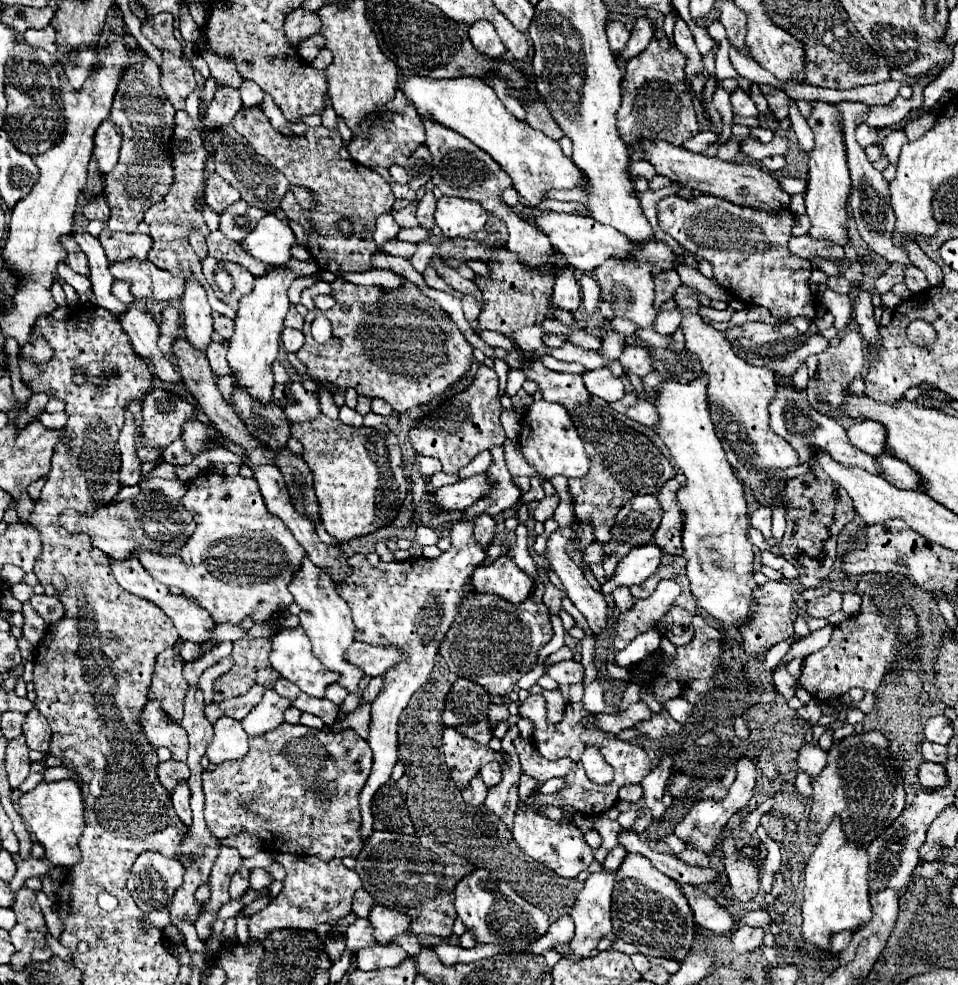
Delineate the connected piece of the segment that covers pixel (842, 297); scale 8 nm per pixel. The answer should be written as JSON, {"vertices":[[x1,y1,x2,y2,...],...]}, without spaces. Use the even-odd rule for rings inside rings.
{"vertices":[[828,288,828,290,822,294,822,302,824,302,824,306,828,308,828,312,832,312,834,318,836,318,834,326,836,326,838,330,844,330,846,324,850,324,850,320,852,320,850,298,848,298,846,294,836,294,836,292,832,292,832,290]]}

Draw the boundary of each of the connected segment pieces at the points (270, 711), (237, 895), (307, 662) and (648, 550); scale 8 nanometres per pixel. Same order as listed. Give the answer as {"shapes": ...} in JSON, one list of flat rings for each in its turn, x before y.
{"shapes":[[[266,690,262,702,250,710,250,714,242,720,242,726,252,738,272,732,272,728,278,728,284,722,282,714,286,708,290,708,290,700,278,696,274,690]],[[234,874,232,880,230,880,230,898,232,900,240,900,246,890,248,890,248,880,244,880,238,874]],[[296,626,296,628,282,628,280,632,276,632,276,634,272,636,270,664,272,664,272,668,276,668,276,670,282,674,282,678,294,682,302,692,306,692,306,694,310,694,310,696,316,696,316,698,322,698,326,686,338,682,338,678,340,678,338,672,328,670,328,668,312,654,310,640,308,640,308,636,304,634,304,630,302,630,300,626]],[[642,544,632,548,618,564,612,580,602,586,604,594,612,594,618,586,634,586,642,584,650,574,656,572,664,558,664,550,656,544]]]}

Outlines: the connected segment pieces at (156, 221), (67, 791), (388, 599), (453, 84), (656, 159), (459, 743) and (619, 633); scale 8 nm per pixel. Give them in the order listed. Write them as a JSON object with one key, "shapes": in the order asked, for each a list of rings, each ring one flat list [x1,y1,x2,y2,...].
{"shapes":[[[178,110,174,116,174,128,172,128,172,170,174,170,174,182,170,186,170,192,164,196,162,202,154,204,146,216,144,222,150,228,150,236,154,238,154,244,148,252,148,258,162,270,168,270,172,276,188,278,190,274,197,276,197,280,204,286,208,303,213,312,218,312,231,319,235,319,236,312,221,300,216,298,211,286,207,283,203,273,201,259,196,256,192,246,188,244,188,231,190,228,203,229,205,237,210,233,204,218,202,208,196,208,194,200,204,200,204,158,208,158,208,152,204,148,202,136,194,126,194,120,186,110]],[[58,780,58,782,40,782,32,792,26,792,18,798,16,810,28,824,30,832,46,850,46,860,56,866,72,868,80,862,80,846,78,840,84,832,82,820,82,792,74,780]],[[496,446,490,450,492,464,486,470,492,480,496,480,496,488,484,496,484,500,476,500,472,508,462,512,460,520,454,520,450,526,450,548,436,560,428,558,414,558,404,562,380,562,378,566,370,566,364,554,356,554,348,558,352,566,352,574,342,582,338,594,346,600,352,610,352,618,356,624,354,638,368,644,396,644,402,646,408,654,406,668,394,668,384,674,384,686,380,688,376,700,372,702,372,722,368,734,368,746,374,754,374,766,368,776,364,790,360,792,360,810,362,810,362,836,368,838,372,834,372,812,370,802,374,792,390,778,392,768,398,760,396,754,396,740,398,740,398,720,402,710,408,706,410,696,428,680,440,642,448,632,452,620,458,616,458,606,462,604,464,596,468,596,472,588,472,572,484,562,486,552,480,544,476,544,472,536,474,520,480,514,498,516,506,508,512,508,518,498,520,490,512,482,512,476,504,464,504,446]],[[412,76,400,80,398,88,408,100,414,102,418,114,456,130,490,154,496,164,500,164,500,168,512,178,514,188,526,198,530,206,538,206,548,200,544,194,554,188,588,190,588,178,584,178,584,172,576,168,572,158,562,154,558,140,552,140,542,132,536,132,526,122,514,118,498,100,494,90,480,78,460,76,452,80,428,80,424,76]],[[662,140,642,142,638,150,646,152,646,160,656,166,658,174,668,176,672,182,680,182,686,188,724,198,734,204,742,204,742,206,748,204,748,206,762,208,762,210,780,210,780,208,788,208,790,204,790,194,778,188,778,180,752,162,742,162,742,164,722,162,720,158,708,158,704,154,696,154,696,152,672,146,668,142,662,142]],[[444,728,442,732,442,752,446,758,446,766,450,770,452,780,458,788,466,786,470,778,486,764,486,762,504,762,504,752,492,752,488,746,480,746,468,738,462,738,456,728]],[[664,579,650,598,634,598,632,608,618,616,614,650,626,648,640,632,646,632,652,624,656,624,668,612,680,591,680,586,674,580]]]}

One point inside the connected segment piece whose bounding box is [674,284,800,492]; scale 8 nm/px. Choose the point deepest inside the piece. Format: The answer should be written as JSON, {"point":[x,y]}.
{"point":[739,394]}

